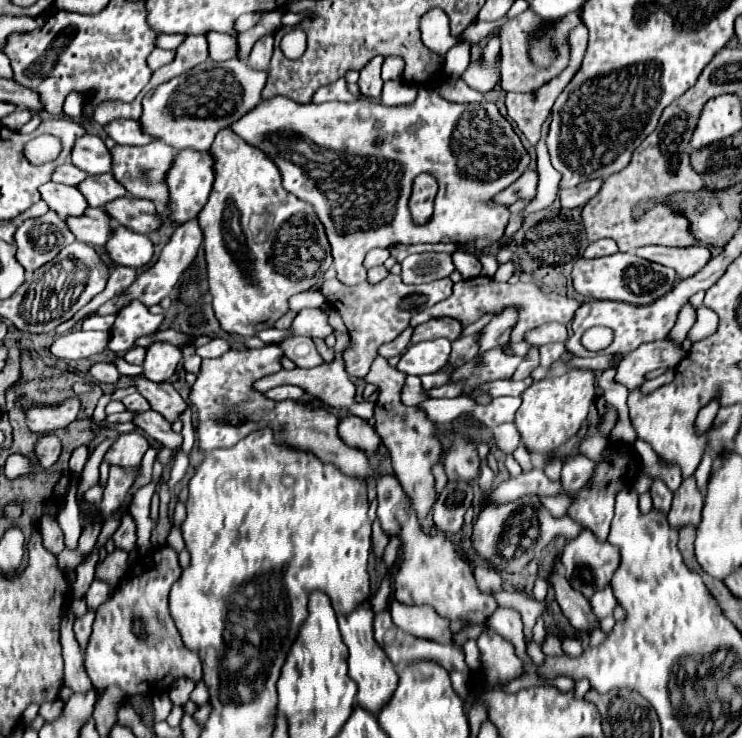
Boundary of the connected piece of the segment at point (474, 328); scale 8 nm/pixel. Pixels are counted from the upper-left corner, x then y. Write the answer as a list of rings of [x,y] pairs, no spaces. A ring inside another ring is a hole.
[[[493,313],[484,314],[475,323],[465,327],[462,331],[461,337],[479,332],[484,326],[486,326],[493,319],[494,316],[495,315]]]

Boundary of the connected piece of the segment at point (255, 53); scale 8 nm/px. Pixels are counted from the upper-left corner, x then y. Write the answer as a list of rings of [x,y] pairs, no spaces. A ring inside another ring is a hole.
[[[266,35],[253,46],[247,63],[256,70],[266,70],[269,67],[274,50],[274,35]]]

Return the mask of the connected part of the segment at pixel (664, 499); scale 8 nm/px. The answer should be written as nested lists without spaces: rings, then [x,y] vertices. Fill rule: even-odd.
[[[653,481],[651,485],[651,497],[653,497],[653,507],[661,513],[669,513],[671,509],[671,501],[673,501],[673,493],[669,491],[669,487],[663,481]]]

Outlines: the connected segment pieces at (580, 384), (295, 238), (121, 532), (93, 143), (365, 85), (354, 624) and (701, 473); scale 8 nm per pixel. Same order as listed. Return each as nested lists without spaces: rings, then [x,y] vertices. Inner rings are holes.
[[[569,367],[563,375],[547,375],[523,391],[515,425],[529,451],[553,455],[567,439],[571,439],[587,419],[589,405],[595,397],[595,373],[589,369]]]
[[[231,129],[217,133],[209,153],[213,157],[215,183],[209,201],[197,219],[205,237],[205,259],[209,273],[207,283],[213,297],[213,311],[227,333],[251,337],[259,329],[273,327],[273,323],[289,311],[287,299],[291,295],[315,289],[323,281],[323,273],[331,267],[333,257],[317,215],[309,205],[281,187],[279,169],[271,159],[267,159],[265,153],[241,141],[241,137],[237,137]]]
[[[125,513],[119,529],[113,533],[111,539],[115,543],[115,549],[123,549],[123,551],[135,549],[135,523],[133,523],[129,513]]]
[[[83,135],[75,141],[71,151],[71,163],[83,169],[89,175],[109,173],[111,171],[111,157],[103,143],[103,139],[95,135]]]
[[[377,55],[373,57],[359,73],[359,91],[363,95],[369,95],[369,97],[381,97],[381,89],[383,89],[383,79],[381,79],[381,63],[383,63],[383,57]]]
[[[365,599],[363,605],[359,605],[353,613],[339,615],[337,621],[339,621],[343,641],[349,649],[349,677],[359,687],[357,705],[371,711],[373,715],[377,715],[381,705],[385,705],[385,701],[389,701],[389,697],[393,695],[393,689],[397,687],[397,671],[373,637],[373,617],[375,617],[375,613],[371,609],[371,603],[369,603],[369,599]]]
[[[705,453],[705,457],[703,457],[701,465],[699,465],[699,467],[697,467],[697,471],[695,471],[695,479],[697,479],[699,487],[705,487],[705,485],[707,485],[709,475],[711,475],[711,465],[713,465],[713,459],[711,459],[711,455],[709,455],[709,453]]]

